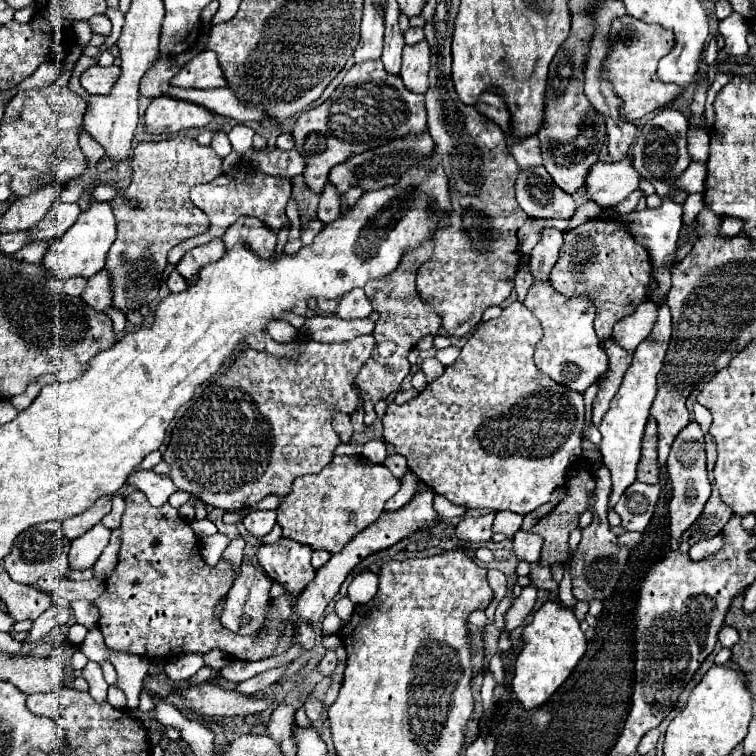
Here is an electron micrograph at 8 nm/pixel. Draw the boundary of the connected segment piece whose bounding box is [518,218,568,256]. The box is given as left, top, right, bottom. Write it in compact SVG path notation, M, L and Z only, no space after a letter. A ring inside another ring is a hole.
M536 218L536 220L528 220L526 226L522 226L518 230L518 244L520 244L520 252L522 254L530 254L534 244L538 242L540 238L540 232L544 228L558 228L558 230L564 230L568 226L568 220L542 220L542 218Z

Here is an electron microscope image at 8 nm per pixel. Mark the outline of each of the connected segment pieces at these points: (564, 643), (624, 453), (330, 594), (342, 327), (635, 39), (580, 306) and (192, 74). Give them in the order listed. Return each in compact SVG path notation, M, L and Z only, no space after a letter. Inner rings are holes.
M546 602L522 632L524 650L514 666L512 690L524 708L540 708L562 686L562 682L576 668L578 660L586 652L586 638L570 608L562 608L554 602Z
M666 306L658 308L658 322L652 330L652 334L634 350L634 360L632 366L626 370L624 380L620 384L620 390L610 402L608 412L604 414L604 420L600 424L600 452L602 452L602 462L612 474L612 490L608 498L608 508L612 510L618 498L626 492L626 488L636 480L636 466L640 460L640 446L642 446L642 436L644 436L644 426L650 414L650 406L656 396L656 374L660 372L664 364L664 356L668 350L670 342L670 332L672 332L672 318L670 310Z
M426 488L424 492L416 494L406 506L398 508L396 512L382 512L382 516L370 524L366 530L358 532L340 552L332 554L332 558L316 570L316 576L314 580L304 588L304 592L300 594L298 602L296 602L296 610L298 614L304 618L304 620L310 620L310 622L318 622L326 610L326 606L330 604L330 600L338 594L342 582L346 580L346 576L354 570L356 564L360 564L366 556L374 554L374 552L380 552L380 550L386 550L390 546L394 546L396 542L408 538L410 534L418 532L420 528L426 528L426 526L432 526L438 522L438 512L434 510L434 490L432 488Z
M316 316L308 318L304 328L300 328L302 336L310 336L318 342L346 342L362 334L372 334L374 322L370 318L362 320L342 320L338 316Z
M624 16L614 20L610 36L612 48L606 60L606 78L614 84L614 92L622 98L622 112L628 120L640 120L642 116L678 98L678 84L666 84L656 76L660 58L664 58L670 48L674 48L674 32L658 24L646 24L634 16Z
M536 280L524 298L524 306L534 316L538 316L544 330L544 336L536 344L534 352L534 362L544 374L548 374L558 384L564 384L566 388L584 392L598 380L600 374L606 372L608 356L594 332L596 308L588 296L568 298L560 292L554 292L548 280Z
M200 52L194 56L172 80L170 84L182 88L222 88L226 86L226 78L216 60L214 52Z

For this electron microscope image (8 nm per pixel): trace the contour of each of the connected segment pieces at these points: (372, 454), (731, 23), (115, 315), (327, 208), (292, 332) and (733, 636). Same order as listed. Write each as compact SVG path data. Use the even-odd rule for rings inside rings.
M370 440L370 442L366 442L362 456L366 456L370 462L382 464L386 460L386 456L388 456L386 442L382 442L382 440Z
M732 12L728 18L720 20L720 34L724 36L722 52L726 54L726 58L736 54L748 54L748 24L738 12Z
M109 306L106 309L105 313L108 314L112 319L113 329L115 333L119 333L125 329L126 318L124 314L119 312L118 309L114 308L113 306Z
M326 186L326 190L320 194L320 204L318 204L318 218L324 224L334 222L334 218L340 216L340 194L334 190L334 186Z
M274 320L274 324L270 324L268 332L276 342L292 342L296 338L296 328L292 328L284 320Z
M724 626L720 630L720 634L718 634L718 640L720 640L722 648L732 648L738 642L738 632L734 628L730 628L730 626Z

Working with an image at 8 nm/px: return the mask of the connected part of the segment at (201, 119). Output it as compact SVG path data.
M160 96L150 102L144 114L144 124L148 134L176 134L188 128L206 128L214 114L206 108L176 100L170 96Z

